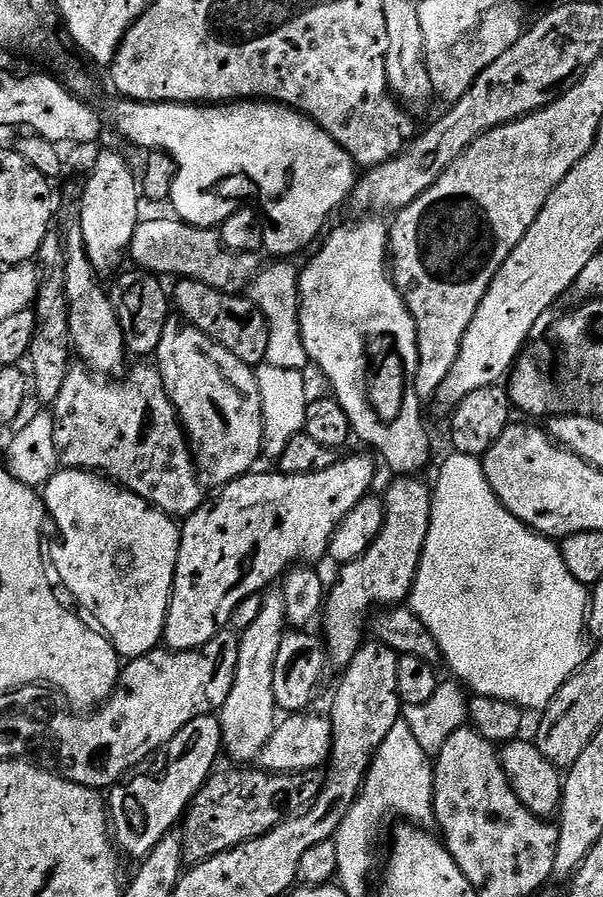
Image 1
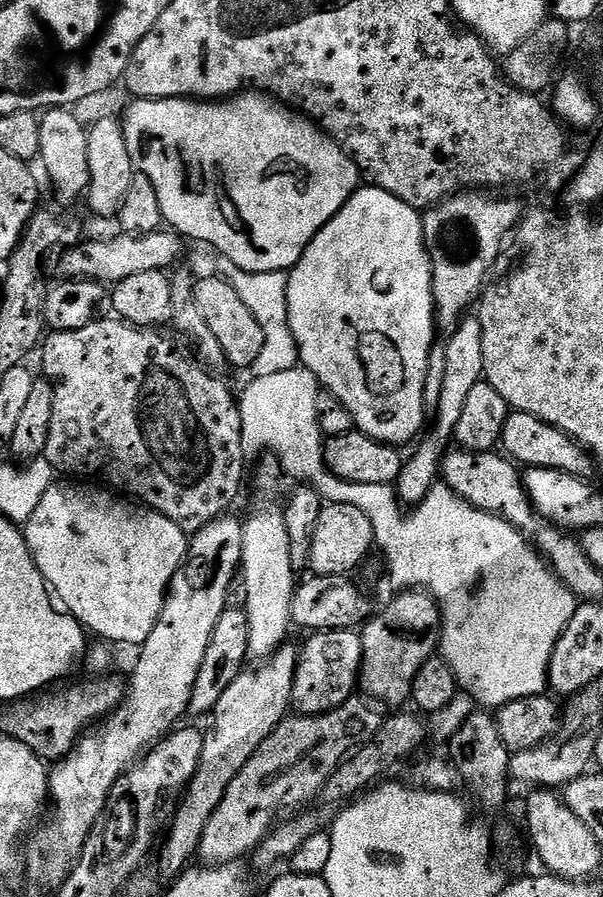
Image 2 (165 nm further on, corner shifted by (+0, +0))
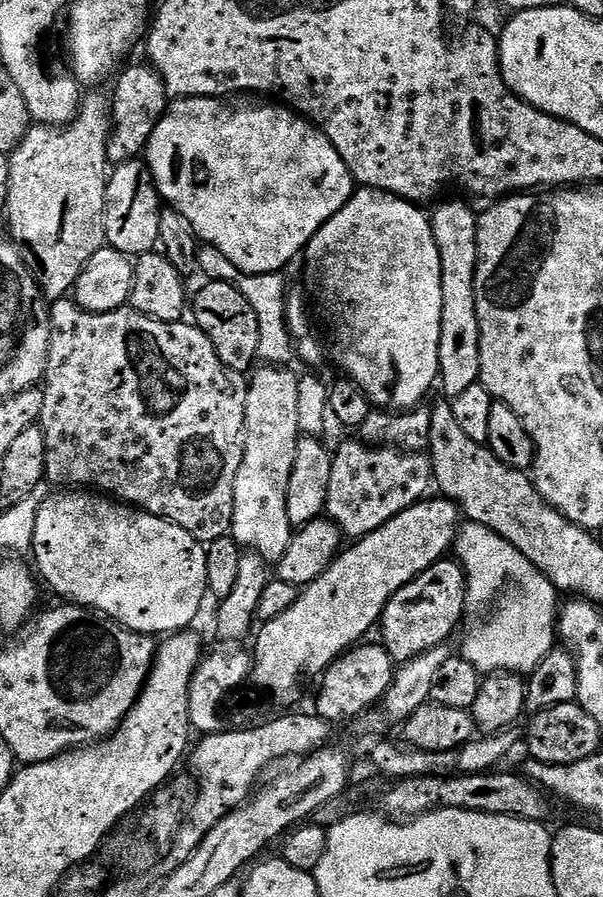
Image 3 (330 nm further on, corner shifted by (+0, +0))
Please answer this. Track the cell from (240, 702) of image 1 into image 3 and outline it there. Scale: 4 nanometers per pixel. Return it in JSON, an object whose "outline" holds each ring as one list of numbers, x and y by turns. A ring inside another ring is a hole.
{"outline":[[260,366,251,373,252,380,250,376,247,381,244,457,242,466,238,466,232,503,231,536,237,544,256,552,267,562,282,558,294,531,286,514,286,490,290,486,290,470,294,468,294,454,302,435,298,418,300,381,297,374,284,371,288,370,280,366]]}

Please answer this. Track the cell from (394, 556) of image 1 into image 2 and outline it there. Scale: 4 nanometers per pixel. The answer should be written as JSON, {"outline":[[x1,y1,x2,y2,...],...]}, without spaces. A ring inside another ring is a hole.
{"outline":[[465,315,455,332,451,333,447,340,448,345,443,345,442,348,446,366,442,374,442,394,438,397,438,406,434,413,436,425,433,426,432,433,428,437,425,435,415,445,416,453,405,459,400,476,394,485,397,497,404,506,415,506,422,503,427,498,429,490,437,484,442,472,444,457,456,435,456,427,460,421,466,397,470,394,470,390,474,390,474,386,478,386,484,380,484,351,482,350,482,326,479,315]]}

